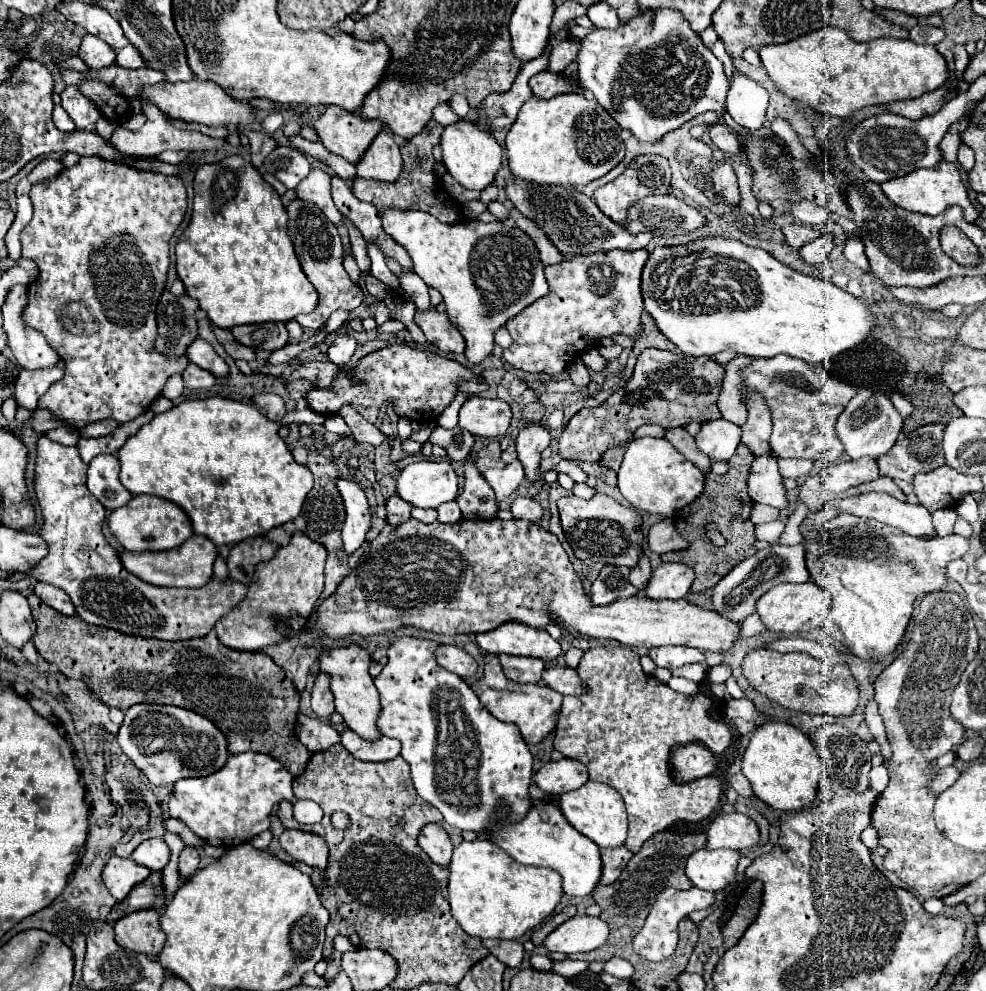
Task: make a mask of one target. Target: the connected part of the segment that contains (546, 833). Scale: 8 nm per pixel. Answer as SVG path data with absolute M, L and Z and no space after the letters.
M550 798L534 800L526 818L520 822L508 820L506 806L496 808L492 828L486 832L486 836L520 864L548 866L556 870L562 876L562 886L568 896L586 896L600 880L600 848L590 838L584 838L584 834L580 834L570 822L566 822L560 806Z

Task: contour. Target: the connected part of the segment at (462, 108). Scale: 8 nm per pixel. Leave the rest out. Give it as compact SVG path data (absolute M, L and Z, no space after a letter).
M455 94L452 96L449 100L449 105L460 118L465 118L470 110L469 103L462 94Z

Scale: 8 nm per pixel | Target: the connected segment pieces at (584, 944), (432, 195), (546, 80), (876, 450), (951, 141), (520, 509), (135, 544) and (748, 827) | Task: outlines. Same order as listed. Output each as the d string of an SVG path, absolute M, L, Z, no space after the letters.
M574 916L558 926L544 942L550 952L592 952L608 938L608 924L602 918Z
M430 120L424 130L420 134L416 134L408 144L404 144L402 156L404 156L404 168L402 168L402 176L396 182L376 182L376 180L368 180L368 178L356 178L352 192L356 198L364 200L364 202L372 202L380 212L386 206L394 206L394 208L410 208L410 210L424 210L430 212L432 216L436 216L442 222L448 224L456 224L460 220L460 210L456 210L454 204L446 202L444 190L442 190L438 180L434 178L432 172L432 164L434 164L434 156L432 156L432 148L440 142L444 126L440 126L436 120Z
M540 72L530 78L530 88L532 88L532 94L536 94L538 98L552 98L562 92L576 92L576 88L580 86L572 80L566 80L564 74Z
M860 390L848 402L846 410L840 414L836 422L836 434L844 444L844 452L852 460L858 460L862 456L880 458L894 446L900 430L902 430L902 416L896 412L890 398L884 392L872 392L872 390Z
M966 118L958 120L956 124L952 124L946 132L946 138L942 138L940 142L940 152L942 152L942 160L948 162L956 162L956 154L958 154L958 146L960 146L960 130L964 130L968 124Z
M520 496L520 498L516 498L514 502L512 502L512 510L513 518L520 520L527 520L530 522L537 522L542 518L542 514L544 514L544 510L542 510L542 506L534 500L534 498L524 498L524 496Z
M132 496L132 500L116 510L112 510L106 518L110 532L128 552L162 552L180 546L184 540L192 536L192 526L184 510L164 498L158 496Z
M730 812L730 814L720 814L708 828L708 848L732 848L732 850L746 850L750 846L758 844L760 832L758 826L752 818L740 814L740 812Z

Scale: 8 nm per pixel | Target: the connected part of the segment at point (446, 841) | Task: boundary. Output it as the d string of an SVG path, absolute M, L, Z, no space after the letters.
M432 822L432 824L424 826L420 830L418 844L430 856L432 862L436 862L440 866L448 866L450 864L452 842L450 842L450 836L446 834L446 830L440 824Z

